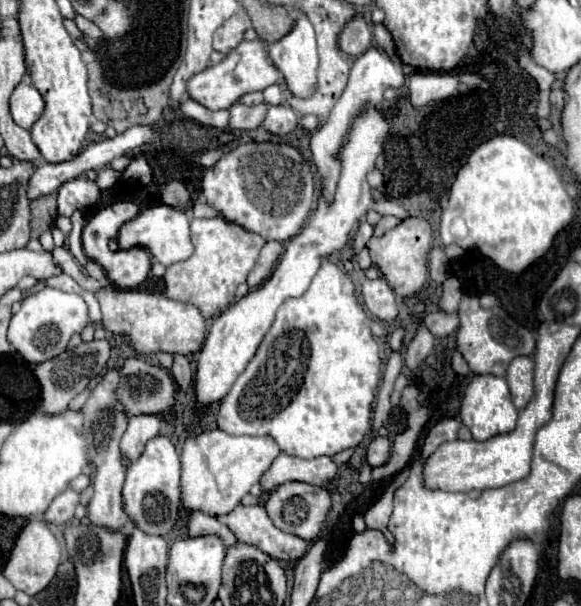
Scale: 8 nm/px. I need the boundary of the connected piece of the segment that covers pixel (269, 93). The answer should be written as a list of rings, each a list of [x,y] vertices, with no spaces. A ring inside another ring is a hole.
[[[271,85],[269,89],[263,91],[263,95],[265,95],[267,105],[281,105],[283,103],[283,93],[281,93],[279,85]]]

